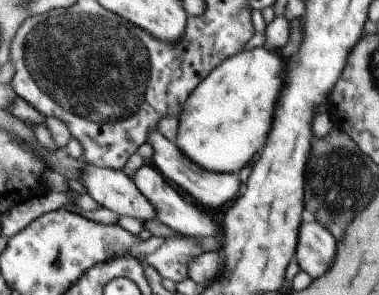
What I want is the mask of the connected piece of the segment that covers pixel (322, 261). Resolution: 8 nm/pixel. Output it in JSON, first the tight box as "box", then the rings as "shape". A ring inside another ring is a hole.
{"box":[298,221,338,279],"shape":[[[304,221],[301,226],[298,259],[300,269],[320,279],[330,271],[338,253],[336,237],[316,221]]]}

